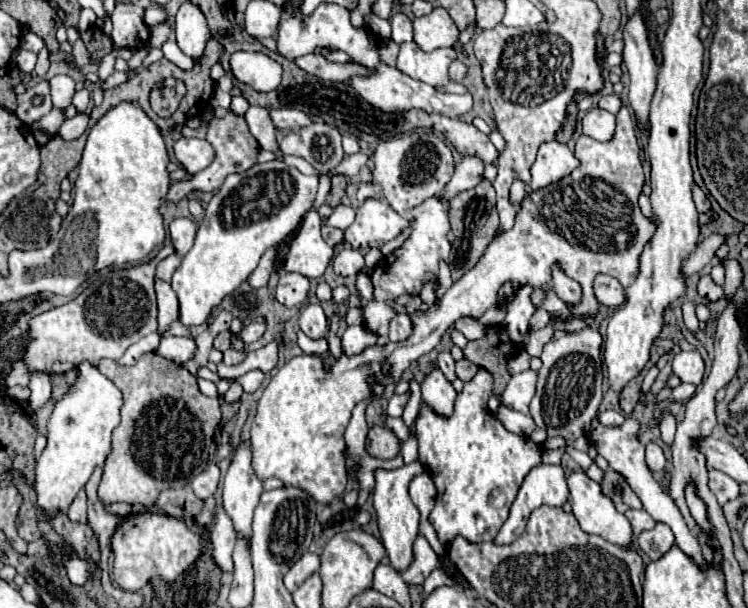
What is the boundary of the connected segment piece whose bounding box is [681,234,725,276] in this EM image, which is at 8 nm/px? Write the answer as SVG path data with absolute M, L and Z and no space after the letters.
M711 234L707 238L703 238L701 242L697 242L695 250L683 260L681 264L681 274L683 276L693 276L697 272L701 272L713 258L715 258L715 250L725 242L723 234Z

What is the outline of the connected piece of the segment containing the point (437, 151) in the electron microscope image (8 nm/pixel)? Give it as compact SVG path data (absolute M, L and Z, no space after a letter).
M415 130L413 134L381 142L373 154L373 162L373 182L383 188L391 208L403 216L425 202L425 198L439 194L451 180L455 168L449 146L429 130Z

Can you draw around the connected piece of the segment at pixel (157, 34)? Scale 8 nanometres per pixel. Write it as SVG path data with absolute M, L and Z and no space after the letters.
M163 22L163 24L157 24L157 26L151 26L151 28L149 28L149 34L151 34L151 38L149 38L149 44L151 44L151 46L157 46L157 48L161 48L161 44L167 40L169 32L171 32L171 28L169 28L169 24L167 24L167 22Z

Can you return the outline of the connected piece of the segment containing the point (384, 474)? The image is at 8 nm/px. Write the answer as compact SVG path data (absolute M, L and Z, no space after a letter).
M420 461L413 462L409 466L397 468L397 470L377 470L375 480L377 486L373 490L373 506L375 514L379 520L379 532L381 532L381 542L387 548L387 554L391 558L391 566L397 572L403 572L409 568L413 562L413 542L419 534L420 514L417 506L411 502L407 489L413 477L423 471L424 467Z

